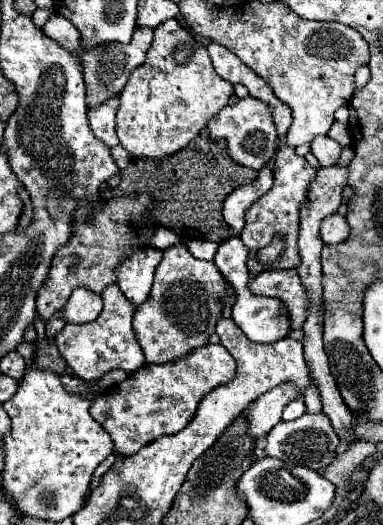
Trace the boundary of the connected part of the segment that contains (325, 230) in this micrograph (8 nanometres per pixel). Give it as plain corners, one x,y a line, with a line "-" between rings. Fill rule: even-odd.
341,214
325,218
321,224
321,240
325,244
341,244
349,238
349,224

